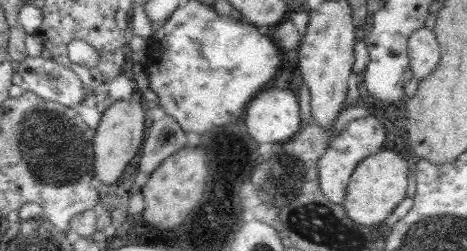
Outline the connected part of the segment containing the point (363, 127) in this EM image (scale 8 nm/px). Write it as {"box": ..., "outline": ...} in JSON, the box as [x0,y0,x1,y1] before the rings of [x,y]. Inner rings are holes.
{"box":[318,114,386,204],"outline":[[[371,114],[367,118],[348,122],[338,136],[330,139],[325,154],[318,160],[320,187],[327,200],[335,204],[342,204],[351,173],[364,158],[377,154],[383,149],[386,130],[381,124],[375,114]]]}

